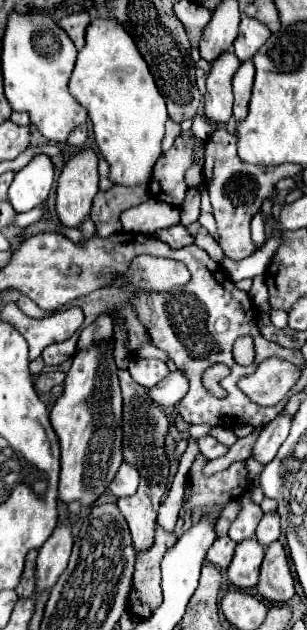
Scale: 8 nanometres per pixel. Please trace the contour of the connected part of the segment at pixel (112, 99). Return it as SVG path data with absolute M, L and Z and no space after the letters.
M92 19L86 29L86 45L78 51L78 59L70 77L72 97L88 111L90 121L94 121L96 143L110 163L110 179L120 185L138 185L148 183L156 159L162 155L160 143L164 137L164 123L168 119L166 103L156 87L156 81L148 69L144 57L136 49L132 35L116 19Z

